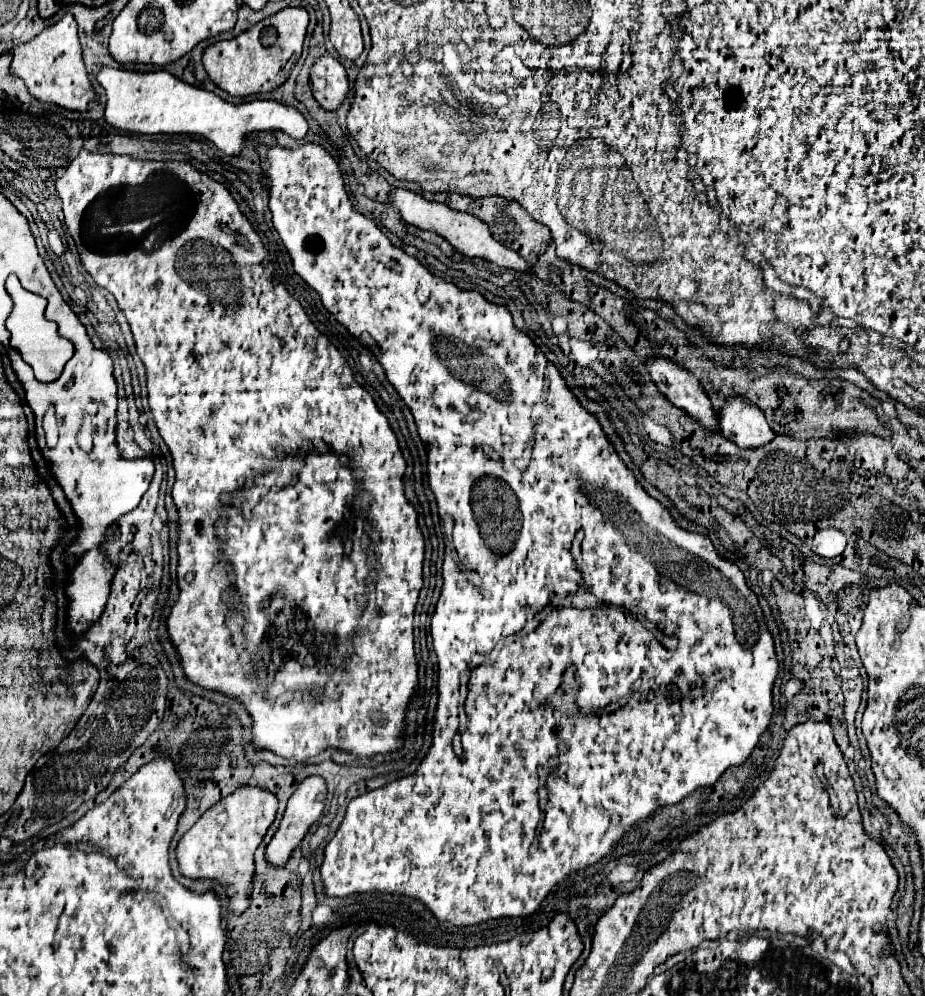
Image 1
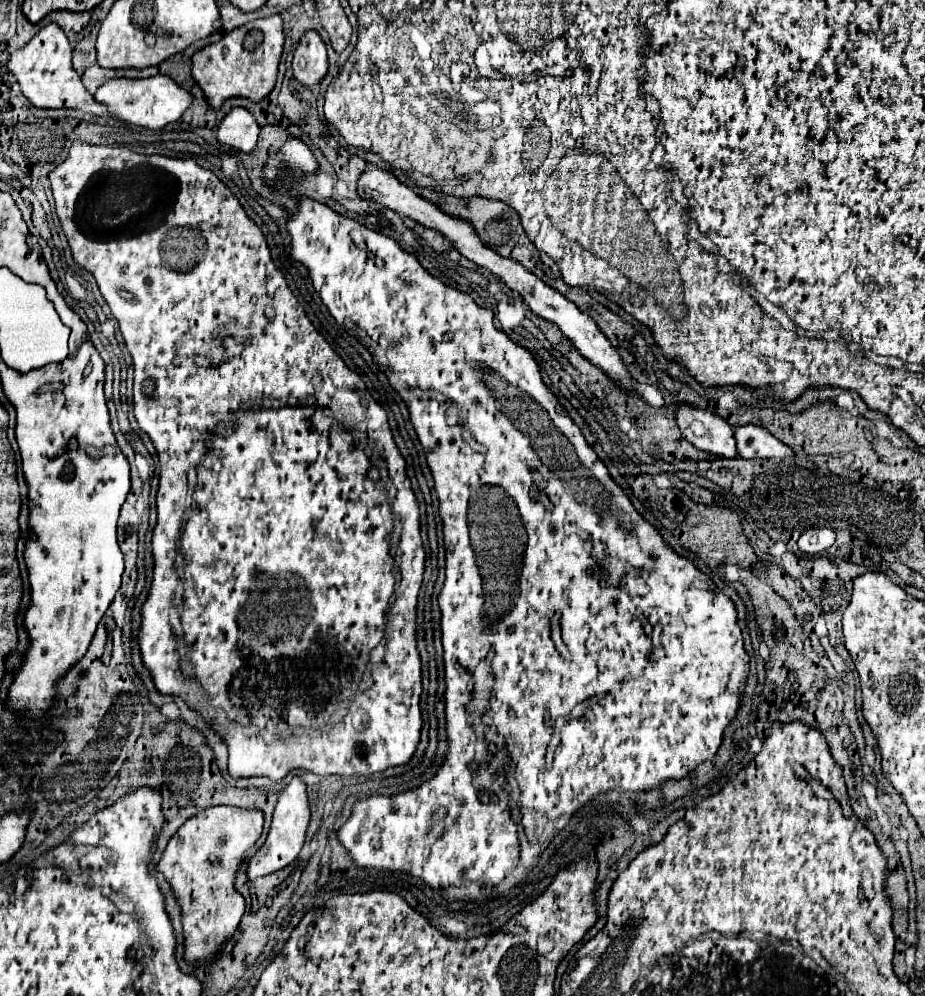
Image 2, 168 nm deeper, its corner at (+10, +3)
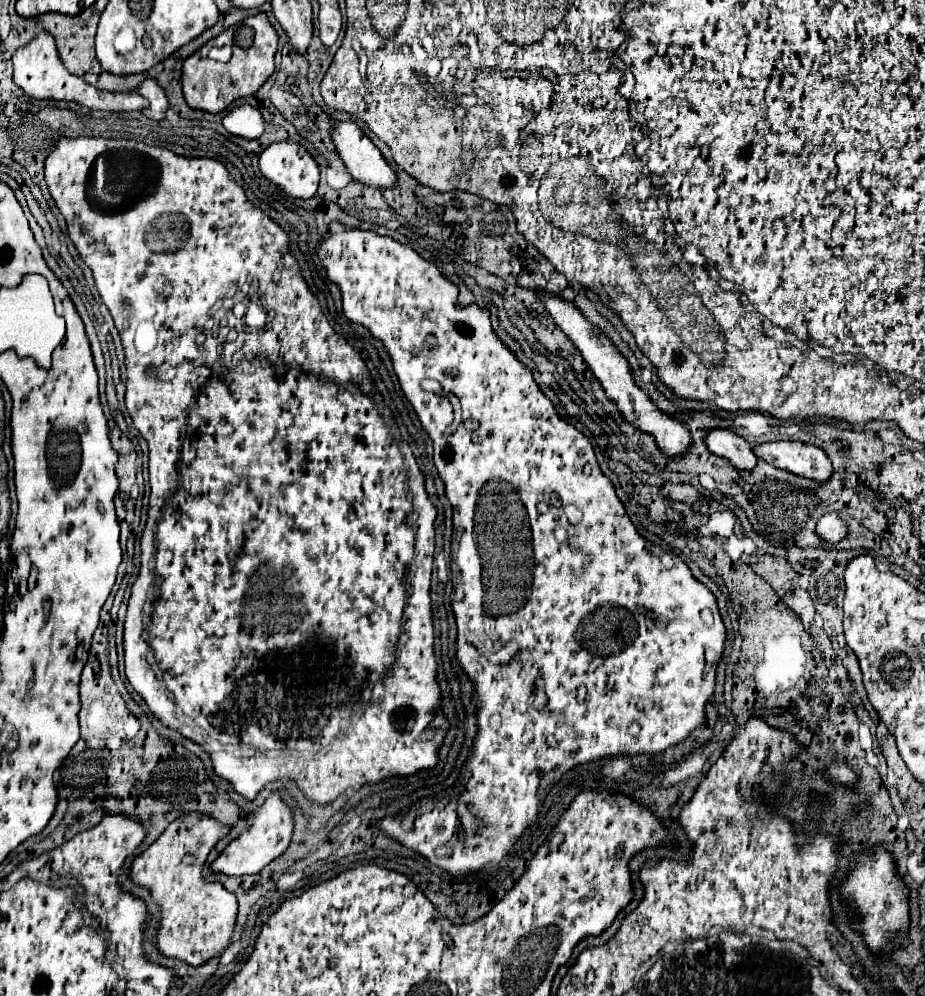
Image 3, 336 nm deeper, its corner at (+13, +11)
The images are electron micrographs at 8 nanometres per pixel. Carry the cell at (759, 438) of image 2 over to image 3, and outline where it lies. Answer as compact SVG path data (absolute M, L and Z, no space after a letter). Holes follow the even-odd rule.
M802 441L760 443L752 447L752 451L758 459L764 459L778 469L786 469L808 479L826 481L832 473L832 463L828 455L820 447Z

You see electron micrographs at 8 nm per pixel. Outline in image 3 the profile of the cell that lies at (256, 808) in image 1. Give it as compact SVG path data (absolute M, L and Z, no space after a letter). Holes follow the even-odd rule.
M188 813L172 821L166 831L132 863L136 883L152 891L154 901L162 907L162 923L158 931L158 949L166 957L176 957L190 967L202 967L218 957L232 941L236 929L238 901L220 883L204 881L202 867L214 845L230 833L230 825L222 825L204 813Z

